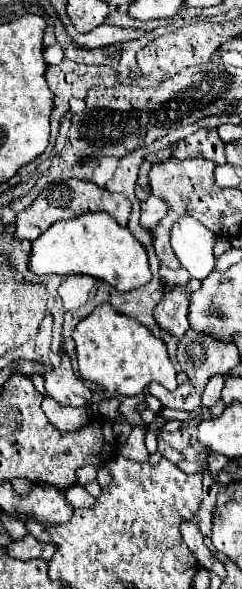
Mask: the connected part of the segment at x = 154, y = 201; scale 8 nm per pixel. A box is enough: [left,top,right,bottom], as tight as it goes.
[140,196,166,230]

